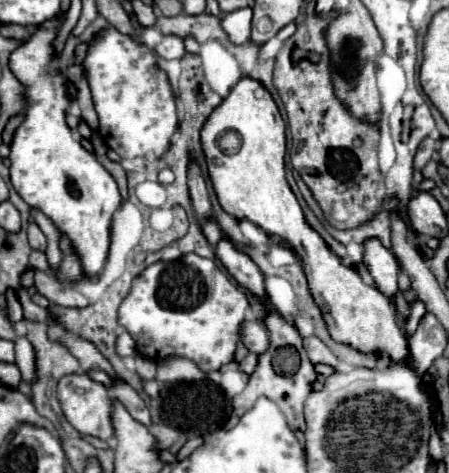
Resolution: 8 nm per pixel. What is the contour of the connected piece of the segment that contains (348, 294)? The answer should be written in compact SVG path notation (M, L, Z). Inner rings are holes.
M240 77L222 103L210 113L200 133L208 163L208 177L220 207L236 219L246 217L250 223L264 229L266 235L288 243L290 249L298 253L308 281L308 291L318 305L334 341L346 343L362 353L386 353L392 361L406 359L408 339L402 323L390 307L390 299L378 289L368 287L356 271L346 267L342 259L332 253L318 231L308 225L298 199L286 181L284 129L286 125L270 91L252 77ZM228 129L234 129L242 137L242 147L236 153L226 153L216 145L216 139Z

